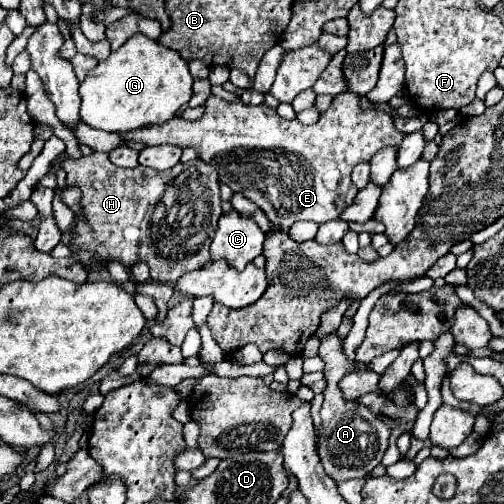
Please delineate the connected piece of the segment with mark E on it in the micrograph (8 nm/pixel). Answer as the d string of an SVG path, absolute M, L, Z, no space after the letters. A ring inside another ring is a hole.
M353 91L337 95L329 109L321 113L321 119L315 125L303 125L297 119L283 119L277 115L275 109L261 105L245 105L241 101L223 101L221 97L209 95L205 101L205 113L197 121L185 121L181 117L173 117L165 125L149 125L131 133L121 133L123 139L139 141L145 145L177 145L177 147L191 147L197 155L213 165L219 173L219 181L229 185L235 193L243 193L249 201L253 201L267 219L281 231L289 231L295 221L313 221L313 223L327 223L341 215L345 207L349 207L357 195L357 187L353 187L351 171L357 163L369 161L381 147L385 145L399 145L403 133L393 127L393 119L379 109L361 109L359 95Z

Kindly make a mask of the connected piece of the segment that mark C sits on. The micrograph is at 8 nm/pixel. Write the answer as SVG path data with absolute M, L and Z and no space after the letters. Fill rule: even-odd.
M235 209L223 213L215 237L211 241L211 261L227 259L231 267L241 271L263 251L265 233L251 217L239 215Z

